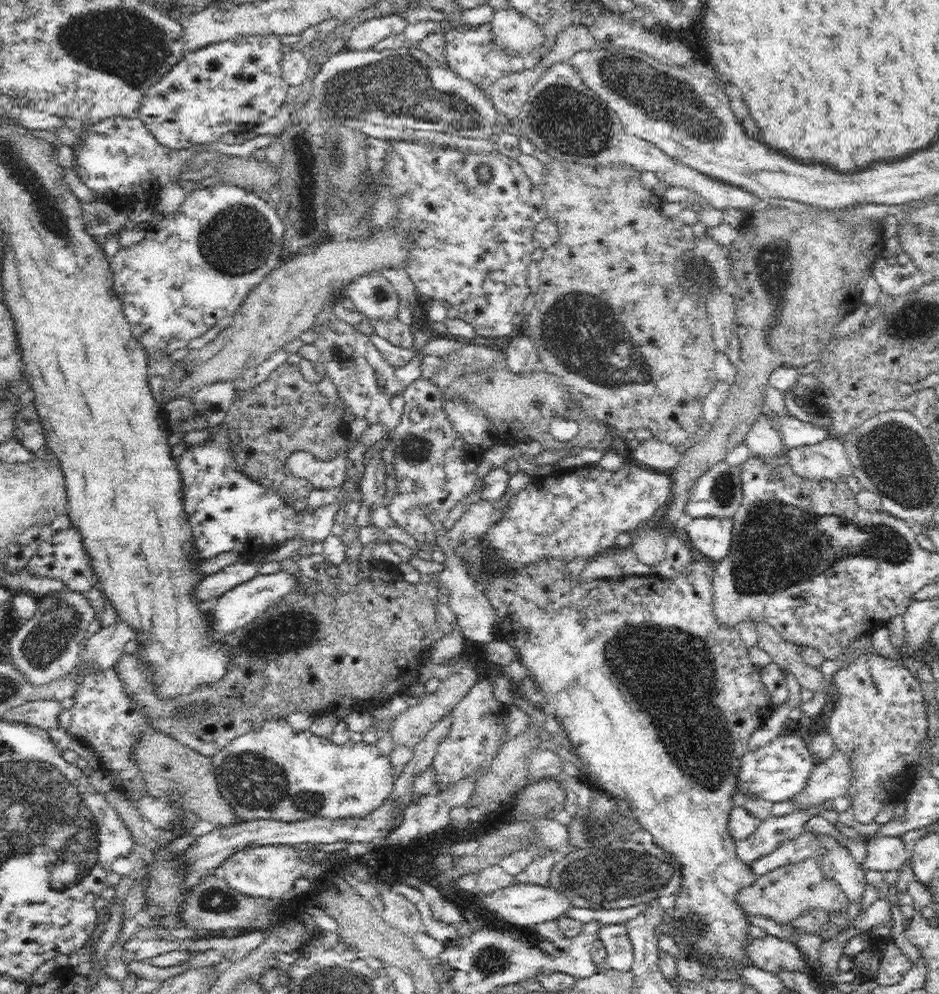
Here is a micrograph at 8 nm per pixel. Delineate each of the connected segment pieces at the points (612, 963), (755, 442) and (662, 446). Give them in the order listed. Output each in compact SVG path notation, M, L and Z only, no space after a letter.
M620 923L604 925L600 931L600 939L607 950L606 968L630 973L635 954L626 925Z
M764 416L753 424L744 443L754 452L754 454L762 458L782 456L782 454L786 452L786 447L781 442L778 431L770 425L770 422L765 420Z
M651 436L632 450L631 460L640 466L670 473L679 465L682 452L672 443Z

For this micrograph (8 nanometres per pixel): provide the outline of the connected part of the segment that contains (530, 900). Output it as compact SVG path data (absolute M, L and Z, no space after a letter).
M512 882L508 888L500 888L492 894L480 894L479 897L474 898L473 905L488 912L496 912L502 920L516 926L528 926L528 924L538 924L551 919L561 920L566 917L567 911L571 908L571 903L556 890L530 883Z

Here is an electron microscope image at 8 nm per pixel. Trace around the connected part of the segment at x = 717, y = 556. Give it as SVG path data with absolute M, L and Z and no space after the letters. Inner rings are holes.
M704 516L693 519L684 532L694 552L717 563L728 555L732 529L733 517Z

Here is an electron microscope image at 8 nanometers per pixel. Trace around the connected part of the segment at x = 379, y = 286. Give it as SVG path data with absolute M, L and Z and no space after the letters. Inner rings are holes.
M376 273L358 277L345 288L344 294L367 320L392 322L398 318L399 299L391 283Z

